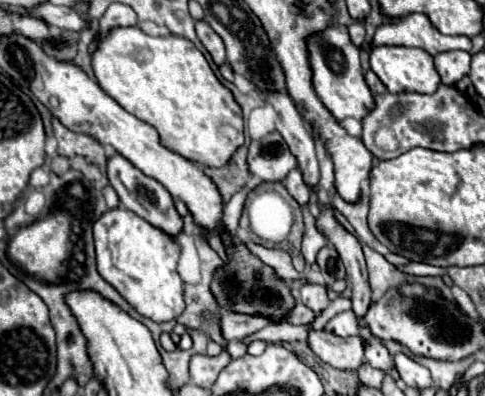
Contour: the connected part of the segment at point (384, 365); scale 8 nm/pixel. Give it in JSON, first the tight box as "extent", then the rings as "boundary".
{"extent":[361,328,397,376],"boundary":[[[361,328],[361,336],[369,342],[369,350],[365,350],[365,360],[367,360],[373,368],[379,368],[379,370],[389,372],[391,376],[397,376],[395,366],[393,366],[393,360],[391,360],[391,356],[387,354],[385,346],[383,346],[381,342],[373,342],[373,336],[369,334],[367,328]]]}

